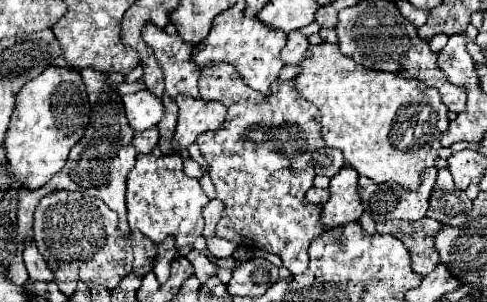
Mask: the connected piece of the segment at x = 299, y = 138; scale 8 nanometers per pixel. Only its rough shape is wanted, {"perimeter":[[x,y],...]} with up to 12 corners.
{"perimeter":[[202,68],[228,108],[196,140],[224,214],[216,236],[306,272],[324,232],[318,108]]}

